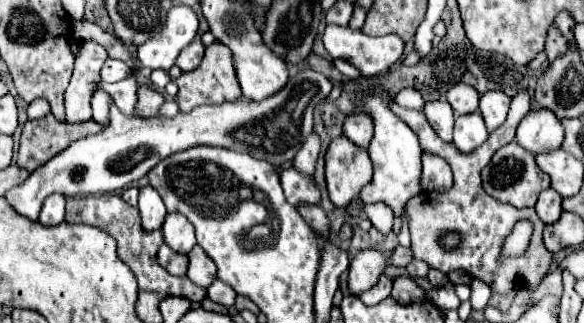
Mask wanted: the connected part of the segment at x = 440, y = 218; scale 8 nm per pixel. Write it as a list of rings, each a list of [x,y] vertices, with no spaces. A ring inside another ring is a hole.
[[[519,91],[513,99],[511,99],[511,109],[509,109],[509,117],[505,121],[505,125],[501,125],[499,129],[495,129],[489,139],[475,149],[473,153],[465,155],[461,153],[453,143],[445,143],[437,137],[437,133],[433,133],[433,129],[429,129],[429,121],[425,121],[423,111],[417,109],[405,109],[401,105],[397,105],[395,101],[389,105],[391,111],[403,119],[419,137],[421,141],[421,149],[427,153],[435,153],[441,155],[453,171],[455,183],[447,193],[441,195],[415,195],[413,199],[409,199],[405,203],[405,213],[409,217],[409,233],[411,233],[411,243],[413,243],[413,255],[415,259],[425,261],[429,267],[439,269],[443,273],[453,273],[457,269],[463,269],[467,275],[485,281],[493,291],[505,295],[509,293],[517,281],[525,281],[529,287],[539,285],[539,281],[547,275],[549,267],[551,267],[551,253],[545,249],[541,233],[545,223],[537,217],[535,209],[517,209],[511,205],[503,205],[497,203],[493,197],[489,197],[481,185],[481,169],[491,161],[493,153],[511,143],[515,139],[515,129],[519,125],[519,121],[531,111],[531,95],[527,91]],[[519,219],[531,219],[535,229],[533,229],[533,237],[531,237],[531,245],[525,251],[525,255],[515,257],[515,259],[499,259],[499,251],[501,251],[501,243],[503,239],[511,233],[513,225]],[[445,233],[457,233],[461,235],[461,245],[447,249],[441,239]]]

